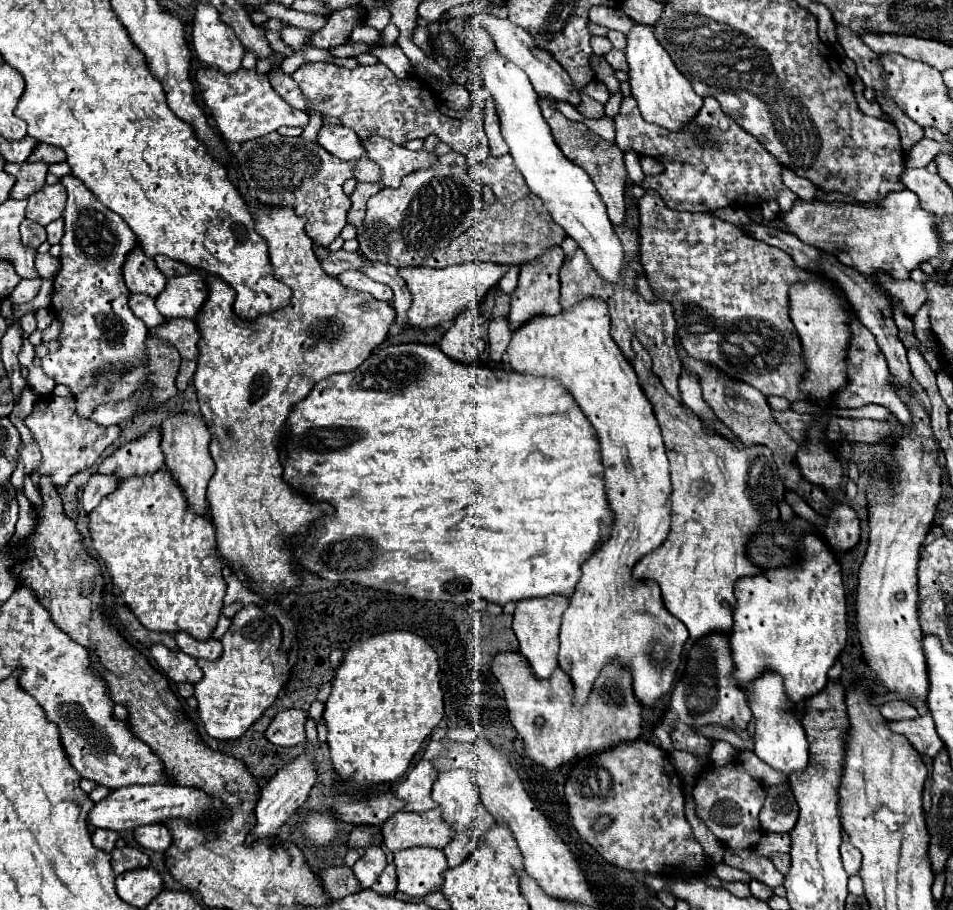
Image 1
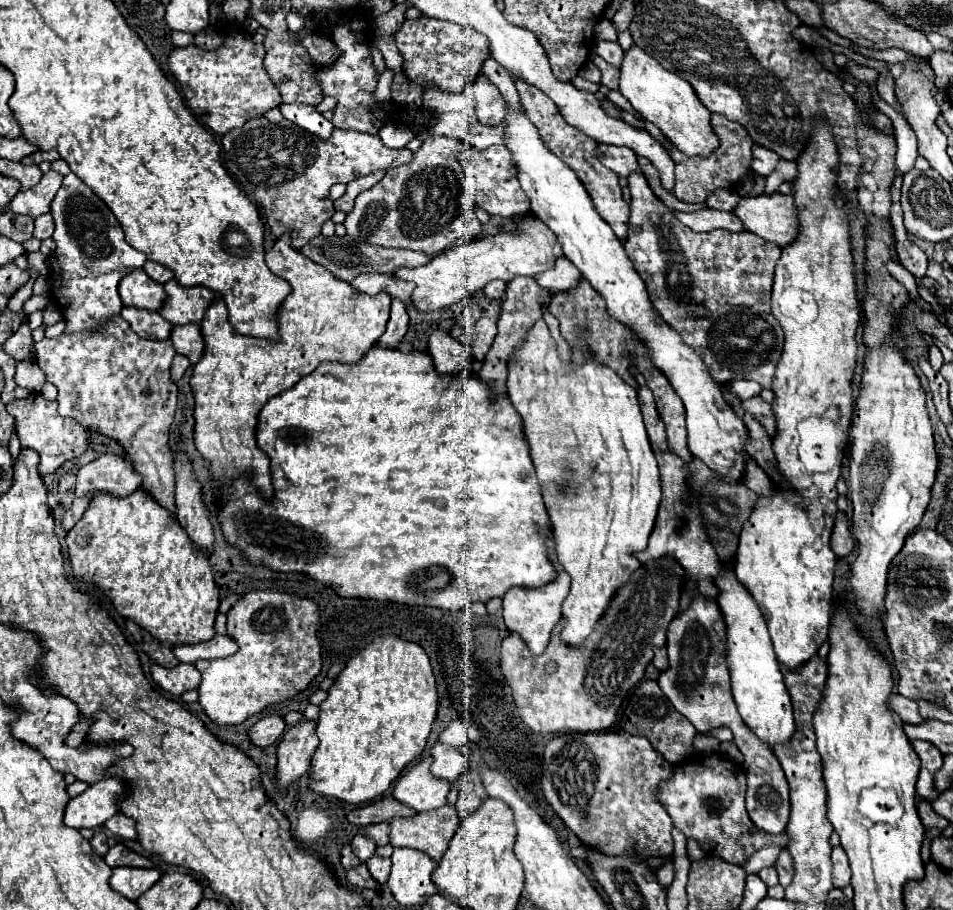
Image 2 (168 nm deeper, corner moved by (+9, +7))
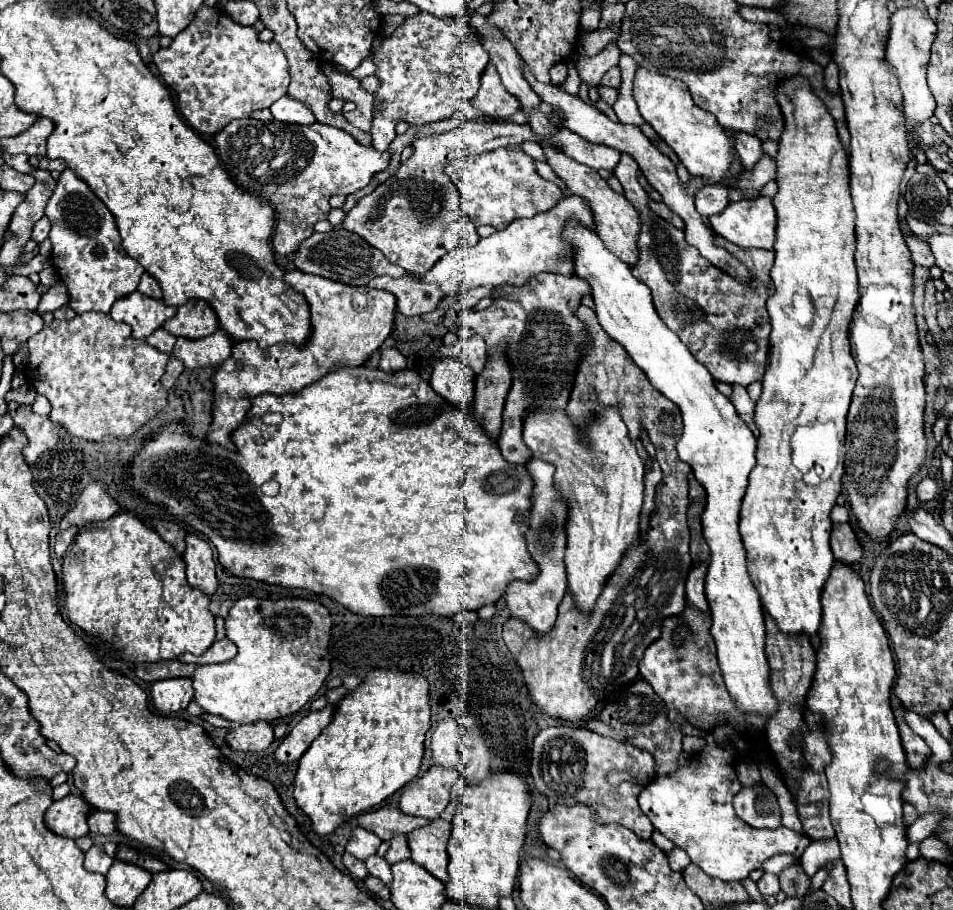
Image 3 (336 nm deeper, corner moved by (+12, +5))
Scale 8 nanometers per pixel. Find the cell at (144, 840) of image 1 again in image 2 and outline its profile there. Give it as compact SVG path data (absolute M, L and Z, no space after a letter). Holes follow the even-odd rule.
M124 814L112 816L108 822L104 822L104 828L124 840L136 840L136 822Z

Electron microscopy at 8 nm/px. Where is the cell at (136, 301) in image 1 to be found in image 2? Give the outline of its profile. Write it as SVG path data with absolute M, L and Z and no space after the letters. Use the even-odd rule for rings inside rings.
M122 308L122 318L130 322L132 330L140 338L152 338L152 340L168 340L172 332L172 324L164 320L158 312L138 310L138 308Z

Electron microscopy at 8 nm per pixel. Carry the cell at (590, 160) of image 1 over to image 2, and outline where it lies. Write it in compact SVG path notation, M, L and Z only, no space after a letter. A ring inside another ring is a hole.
M512 78L512 80L514 80L516 90L520 94L522 108L528 114L528 118L536 124L538 134L544 140L544 146L552 154L556 154L564 164L568 164L568 168L572 168L576 172L576 176L584 184L586 192L590 194L590 198L594 202L594 208L600 214L600 218L610 224L610 228L614 230L614 234L620 240L626 240L630 206L622 198L622 188L618 184L618 176L610 168L604 168L602 162L596 158L596 146L598 144L592 138L588 138L586 134L582 134L580 130L576 130L574 126L570 126L564 118L560 118L560 112L558 112L556 104L546 94L540 94L540 90L536 90L534 86L528 86L528 82L520 82L520 78Z

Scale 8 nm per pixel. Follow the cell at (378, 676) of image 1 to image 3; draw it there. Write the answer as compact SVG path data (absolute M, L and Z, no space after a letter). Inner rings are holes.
M375 668L369 670L363 682L335 704L333 718L319 738L307 748L299 760L295 774L295 800L301 810L311 818L313 830L323 836L331 834L341 822L357 816L359 812L381 806L403 784L411 782L419 774L423 760L425 734L431 728L429 708L429 684L421 672Z

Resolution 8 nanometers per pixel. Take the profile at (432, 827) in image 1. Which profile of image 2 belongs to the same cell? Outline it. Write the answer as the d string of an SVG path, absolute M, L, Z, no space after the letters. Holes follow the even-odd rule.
M442 806L438 810L420 812L414 818L394 818L390 820L392 846L424 850L436 862L446 852L446 846L460 826L460 818L454 806Z

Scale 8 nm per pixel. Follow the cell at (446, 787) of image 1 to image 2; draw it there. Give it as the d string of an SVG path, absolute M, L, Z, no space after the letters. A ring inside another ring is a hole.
M440 740L432 748L432 758L434 758L432 774L436 774L438 778L454 782L466 770L466 756L458 748L442 744Z

